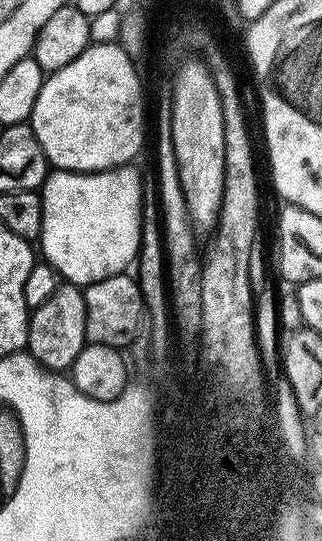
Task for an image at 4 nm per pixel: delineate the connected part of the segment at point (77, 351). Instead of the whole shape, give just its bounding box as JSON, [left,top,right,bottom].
[26,283,88,371]

